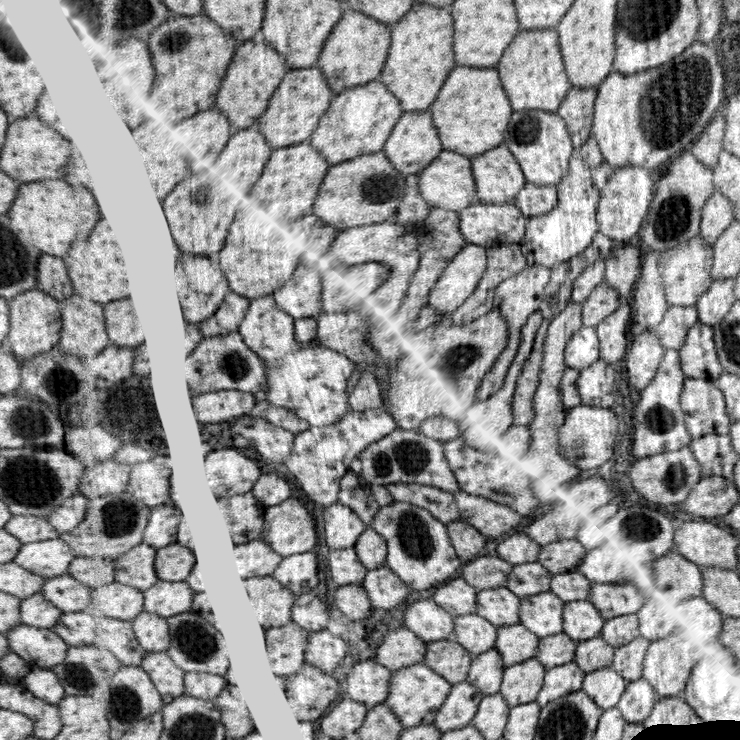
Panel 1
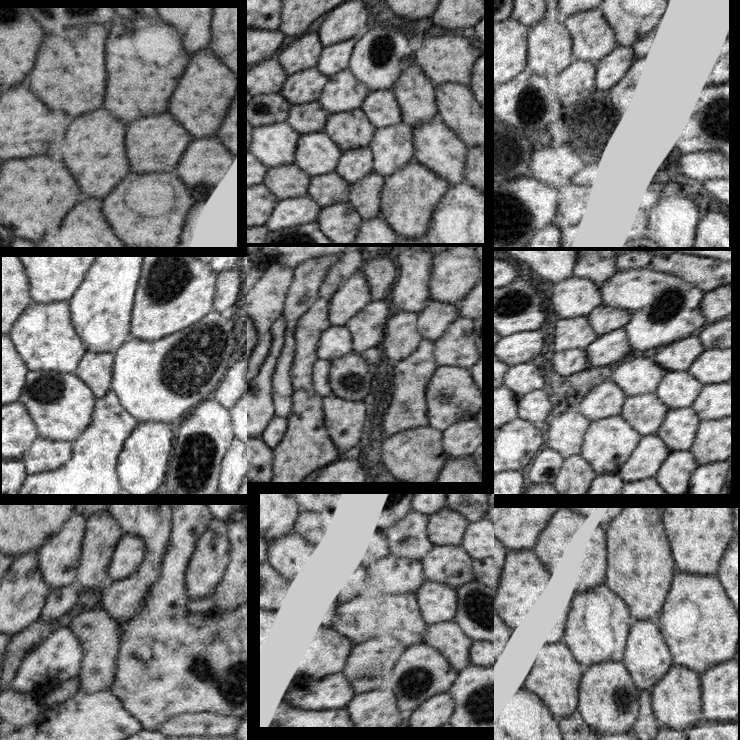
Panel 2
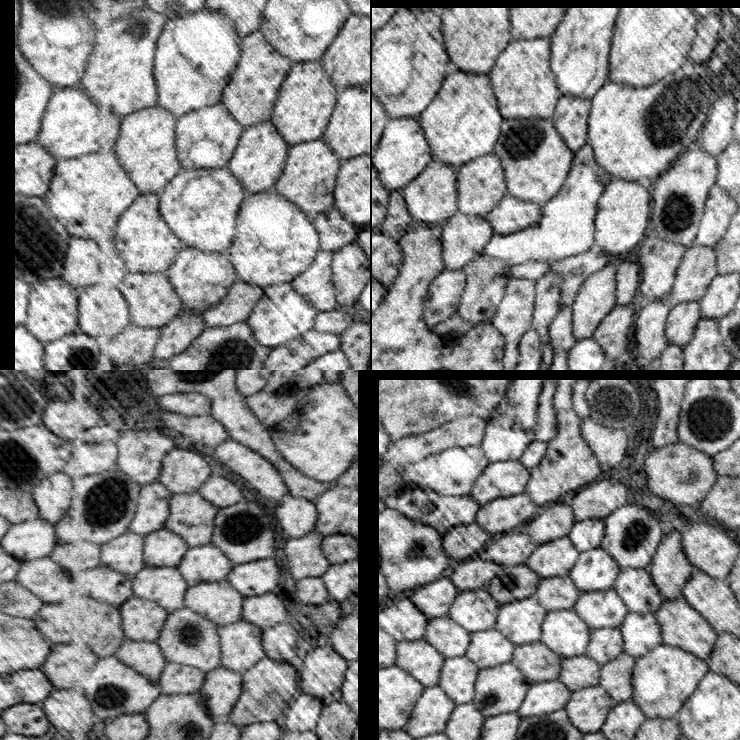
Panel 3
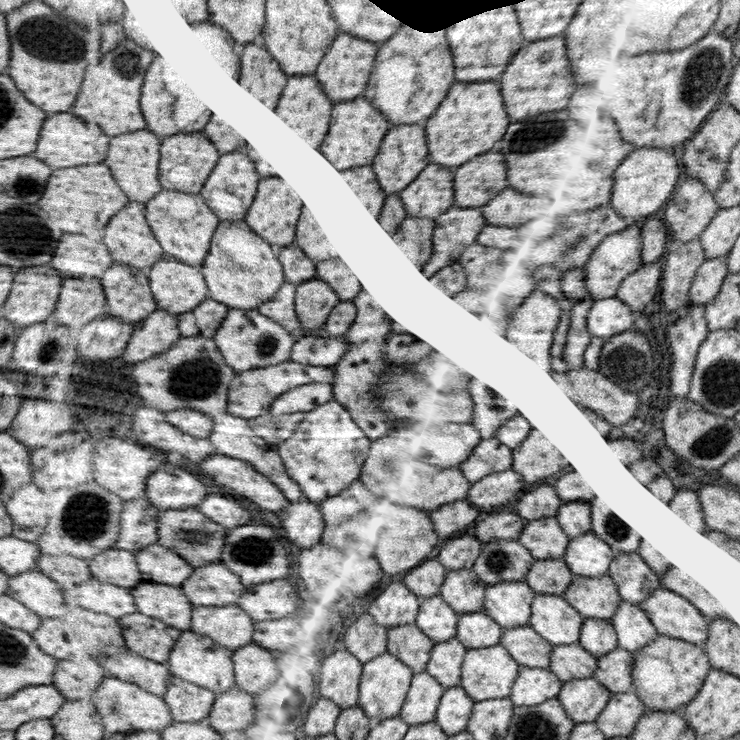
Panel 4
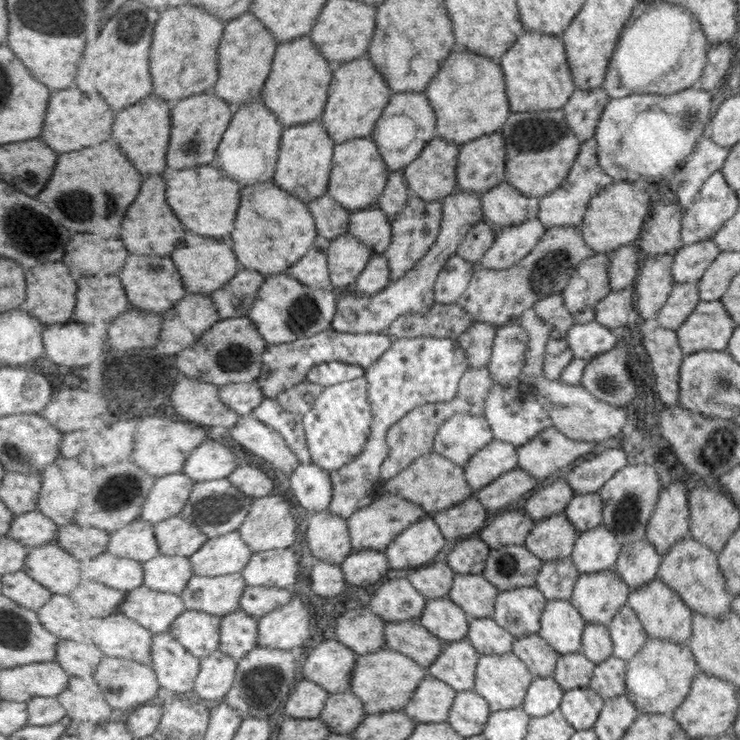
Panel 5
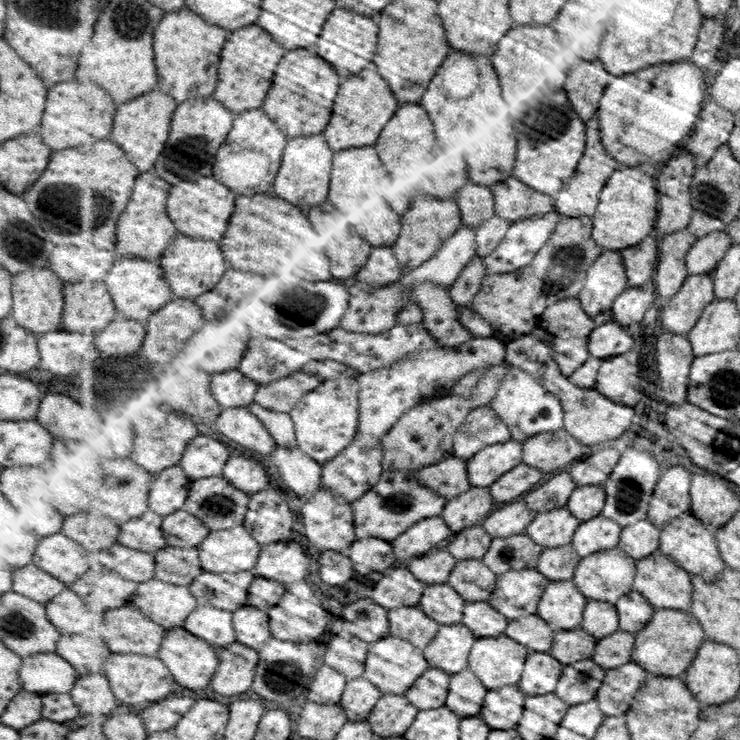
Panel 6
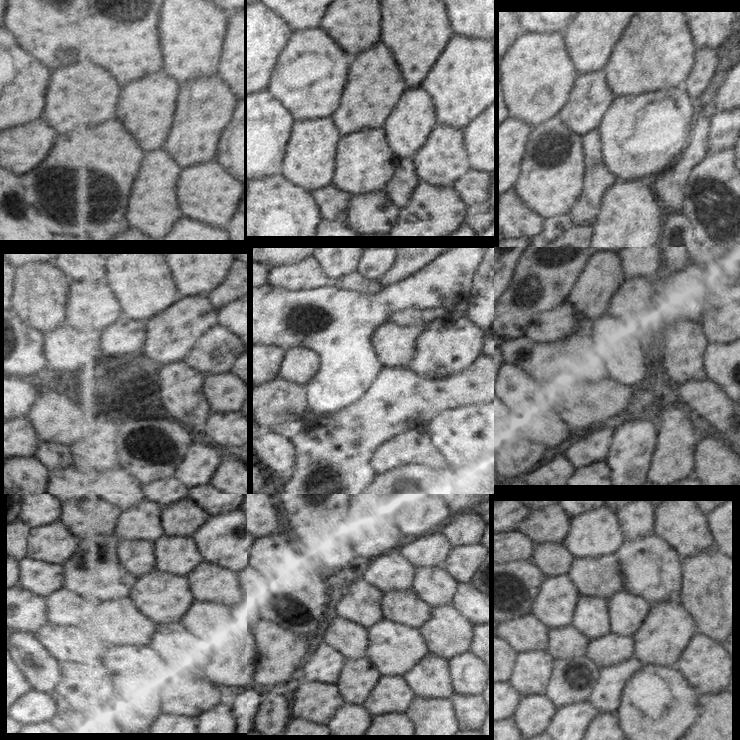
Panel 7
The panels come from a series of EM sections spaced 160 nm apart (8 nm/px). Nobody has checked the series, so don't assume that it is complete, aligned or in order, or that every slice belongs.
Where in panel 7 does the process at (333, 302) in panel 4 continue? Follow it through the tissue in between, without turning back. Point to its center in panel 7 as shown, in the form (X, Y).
(341, 253)

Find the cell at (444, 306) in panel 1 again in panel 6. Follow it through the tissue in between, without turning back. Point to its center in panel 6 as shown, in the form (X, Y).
(470, 283)

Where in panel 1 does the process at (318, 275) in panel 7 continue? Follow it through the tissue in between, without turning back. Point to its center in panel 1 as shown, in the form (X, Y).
(299, 299)

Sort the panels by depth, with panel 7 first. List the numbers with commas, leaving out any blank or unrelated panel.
7, 6, 5, 4, 3, 2, 1

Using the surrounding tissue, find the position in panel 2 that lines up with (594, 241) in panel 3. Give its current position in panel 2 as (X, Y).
(119, 484)

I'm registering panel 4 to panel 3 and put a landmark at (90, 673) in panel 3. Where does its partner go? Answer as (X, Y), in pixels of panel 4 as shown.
(96, 693)

